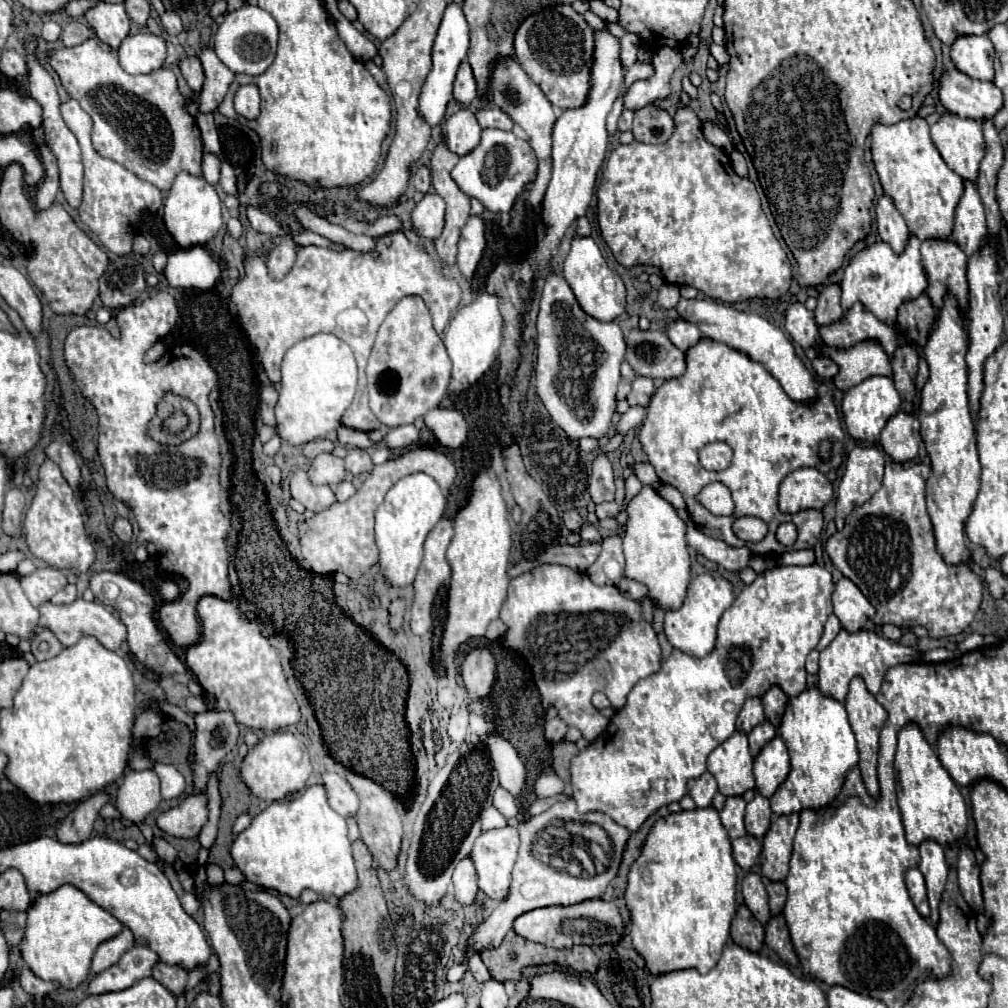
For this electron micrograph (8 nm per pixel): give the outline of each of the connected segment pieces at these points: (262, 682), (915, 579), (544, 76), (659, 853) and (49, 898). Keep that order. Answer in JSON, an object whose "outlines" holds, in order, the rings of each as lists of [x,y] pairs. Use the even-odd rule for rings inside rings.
{"outlines":[[[[202,597],[198,601],[202,637],[186,649],[186,663],[206,693],[216,697],[218,711],[232,711],[240,725],[262,731],[278,731],[300,721],[300,707],[282,671],[280,653],[262,635],[256,621],[240,615],[234,601]]],[[[888,463],[882,487],[866,501],[864,505],[854,509],[850,515],[850,523],[846,517],[846,525],[842,531],[836,531],[828,543],[826,553],[832,559],[834,567],[852,579],[866,599],[876,607],[876,615],[872,621],[876,625],[892,623],[898,627],[914,627],[922,625],[928,629],[930,637],[942,639],[962,633],[974,619],[980,603],[982,603],[982,579],[972,569],[970,563],[964,565],[948,565],[944,557],[936,549],[932,521],[926,511],[926,479],[930,475],[930,467],[922,463]]],[[[570,5],[542,9],[522,21],[514,35],[514,57],[528,77],[540,85],[548,101],[560,109],[580,107],[590,91],[594,31]]],[[[710,805],[658,819],[650,827],[638,859],[630,865],[624,901],[630,911],[634,949],[644,957],[652,975],[690,967],[712,969],[730,939],[730,921],[736,913],[736,863],[720,813]]],[[[62,885],[48,895],[38,895],[28,909],[26,937],[20,943],[22,959],[36,977],[56,981],[64,989],[76,989],[90,973],[92,957],[102,941],[116,937],[124,925],[106,909],[96,905],[74,885]]]]}

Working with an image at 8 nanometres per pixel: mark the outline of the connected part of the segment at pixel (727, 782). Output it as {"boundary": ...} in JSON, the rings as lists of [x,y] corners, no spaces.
{"boundary":[[[736,731],[730,739],[718,745],[708,757],[708,771],[718,783],[718,791],[726,797],[742,795],[748,789],[754,789],[752,773],[752,755],[748,749],[746,733]]]}

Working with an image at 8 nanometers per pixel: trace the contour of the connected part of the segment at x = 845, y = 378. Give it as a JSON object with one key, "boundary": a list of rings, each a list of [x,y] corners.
{"boundary":[[[860,341],[850,349],[834,349],[828,345],[820,345],[820,355],[826,355],[838,365],[838,373],[834,375],[834,385],[842,391],[862,383],[866,377],[872,375],[886,375],[892,377],[892,367],[886,351],[882,349],[880,341]]]}

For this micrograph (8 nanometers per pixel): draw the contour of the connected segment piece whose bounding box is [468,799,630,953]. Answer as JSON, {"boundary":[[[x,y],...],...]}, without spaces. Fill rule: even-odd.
{"boundary":[[[574,799],[560,801],[560,803],[552,805],[548,811],[544,811],[544,813],[540,813],[536,817],[530,817],[528,821],[522,821],[518,825],[518,831],[520,831],[520,855],[518,855],[518,861],[516,861],[516,867],[514,867],[510,895],[470,933],[468,945],[476,953],[480,953],[482,949],[498,947],[502,943],[504,935],[512,929],[514,919],[518,915],[526,913],[526,911],[532,911],[532,909],[538,909],[538,907],[548,907],[548,905],[574,905],[574,903],[580,903],[580,901],[586,901],[586,899],[600,897],[606,891],[608,883],[616,877],[618,863],[622,859],[622,849],[624,849],[624,845],[628,841],[628,835],[630,835],[626,827],[618,825],[614,819],[610,819],[604,813],[584,813],[584,815],[580,815],[576,811],[576,801]],[[572,821],[578,821],[576,831],[574,831],[574,827],[570,827]],[[584,825],[598,825],[600,829],[604,829],[604,833],[608,835],[608,847],[610,847],[610,851],[602,851],[596,845],[592,847],[588,835],[586,833],[580,833],[580,829],[584,829]]]}

